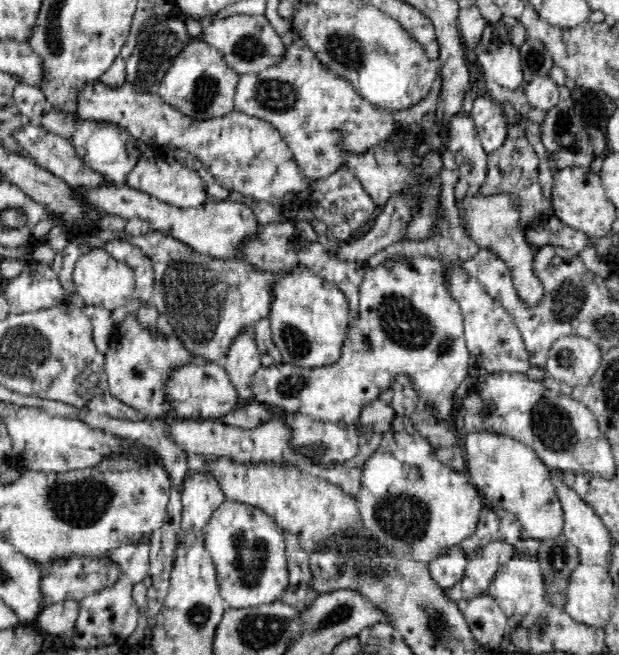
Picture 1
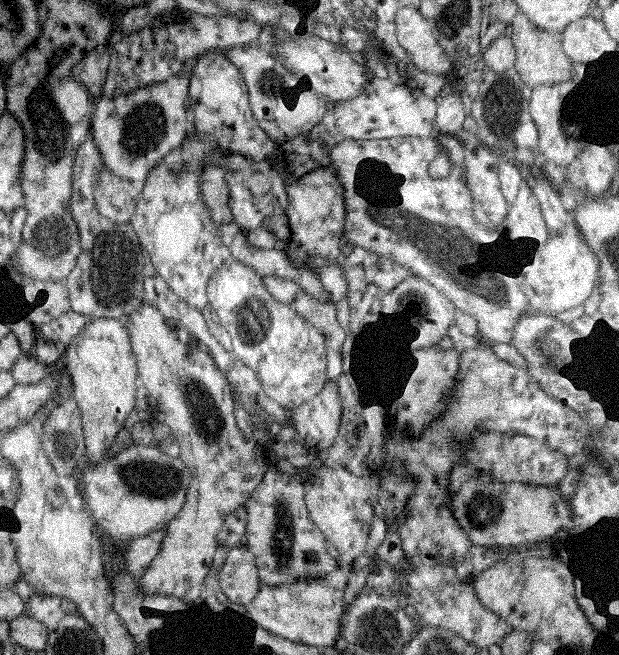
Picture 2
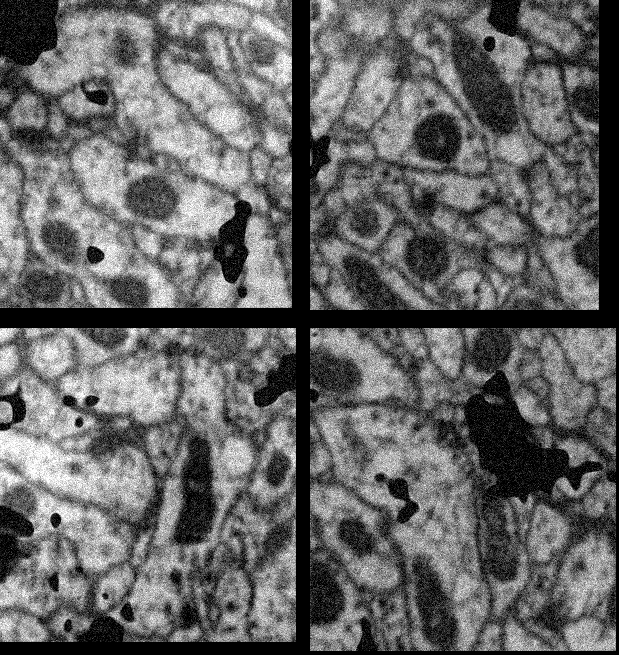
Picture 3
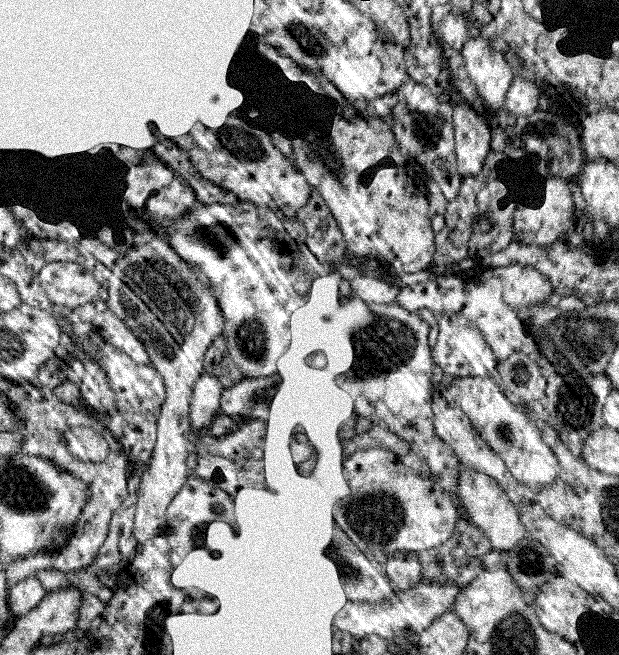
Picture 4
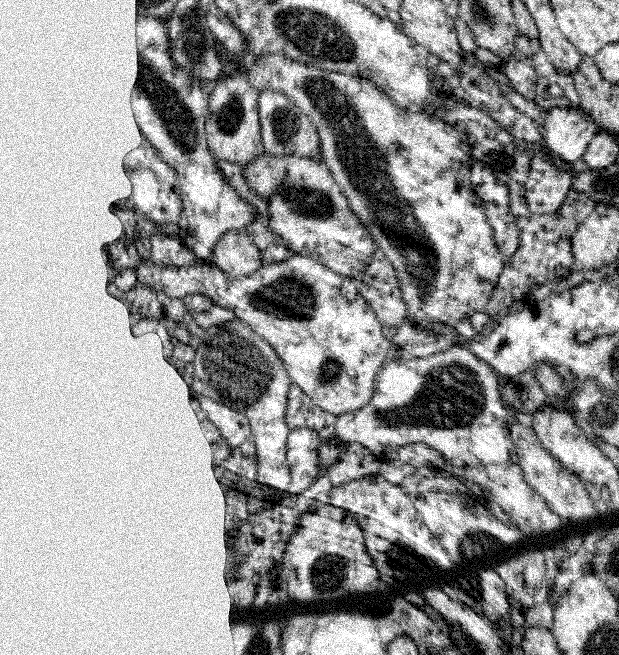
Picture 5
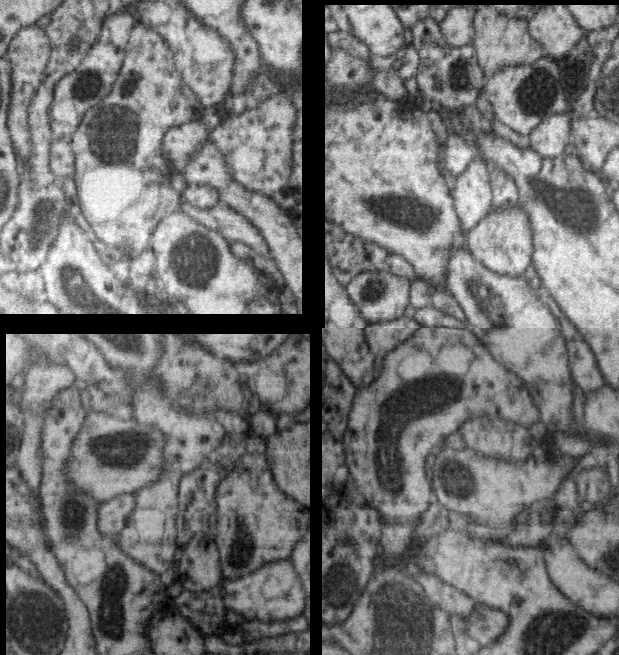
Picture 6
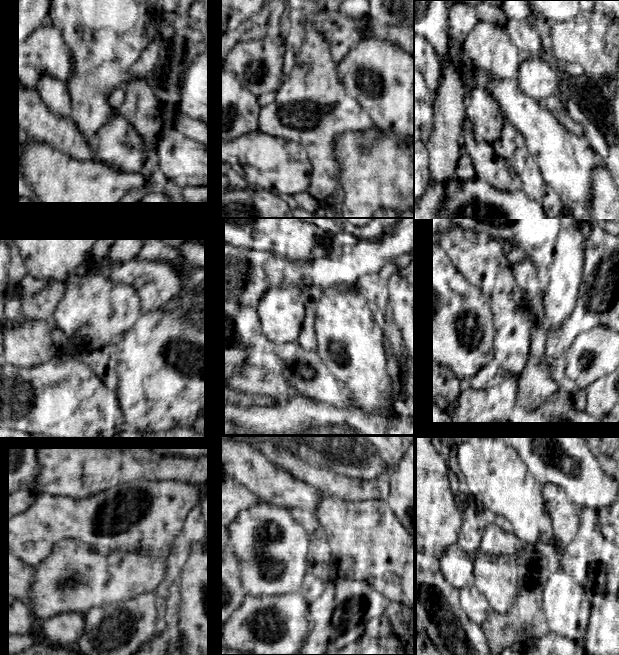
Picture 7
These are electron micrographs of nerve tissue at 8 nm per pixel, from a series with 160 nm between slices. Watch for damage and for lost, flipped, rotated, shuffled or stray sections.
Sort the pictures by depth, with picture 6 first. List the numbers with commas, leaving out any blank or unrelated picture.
6, 2, 3, 5, 4, 1, 7

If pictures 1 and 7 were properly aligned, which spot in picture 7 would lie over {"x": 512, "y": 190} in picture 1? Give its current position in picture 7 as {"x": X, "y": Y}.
{"x": 523, "y": 191}

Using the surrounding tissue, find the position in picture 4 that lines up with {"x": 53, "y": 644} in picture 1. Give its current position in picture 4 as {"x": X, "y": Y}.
{"x": 8, "y": 641}

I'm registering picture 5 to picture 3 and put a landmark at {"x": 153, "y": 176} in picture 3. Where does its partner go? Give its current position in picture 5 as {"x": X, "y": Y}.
{"x": 495, "y": 532}

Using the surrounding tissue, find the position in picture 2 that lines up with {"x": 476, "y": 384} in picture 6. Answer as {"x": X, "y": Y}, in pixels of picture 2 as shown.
{"x": 513, "y": 417}

